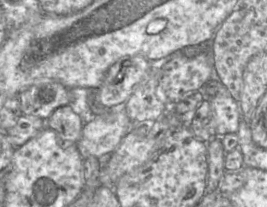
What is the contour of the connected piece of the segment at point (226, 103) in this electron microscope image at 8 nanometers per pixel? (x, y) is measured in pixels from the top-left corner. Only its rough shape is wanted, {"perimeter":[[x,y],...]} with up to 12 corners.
{"perimeter":[[223,85],[209,99],[218,137],[237,133],[239,101]]}

